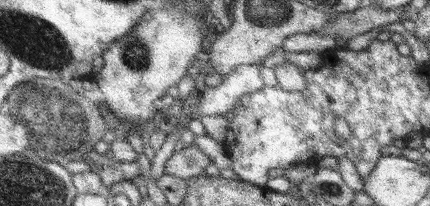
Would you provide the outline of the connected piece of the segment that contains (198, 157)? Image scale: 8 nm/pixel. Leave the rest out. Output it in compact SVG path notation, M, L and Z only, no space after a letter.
M185 145L184 148L174 150L165 162L164 173L181 179L191 179L203 174L203 171L212 164L209 156L199 150L197 145Z

